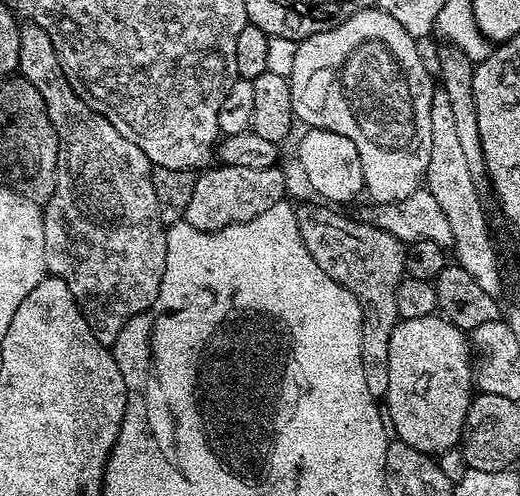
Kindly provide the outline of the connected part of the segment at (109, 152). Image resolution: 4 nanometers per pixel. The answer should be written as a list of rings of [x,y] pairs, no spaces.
[[[33,24],[23,25],[20,44],[20,66],[24,77],[30,81],[32,88],[40,92],[40,96],[44,96],[48,116],[59,138],[59,150],[66,149],[66,154],[58,151],[56,188],[50,201],[45,203],[42,216],[46,268],[53,277],[62,278],[68,284],[87,324],[94,329],[96,340],[100,340],[102,346],[113,347],[124,324],[154,303],[164,280],[167,227],[158,211],[154,170],[148,156],[140,152],[131,138],[120,136],[120,132],[116,132],[116,128],[112,128],[109,120],[89,101],[86,103],[78,99],[77,92],[70,87],[71,79],[64,73],[63,64],[58,58],[58,47],[52,44],[44,28]]]

